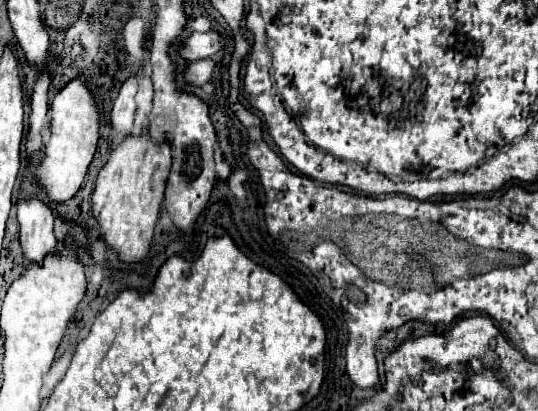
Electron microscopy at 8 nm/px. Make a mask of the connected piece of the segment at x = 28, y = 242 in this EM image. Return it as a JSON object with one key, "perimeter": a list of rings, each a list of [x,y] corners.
{"perimeter":[[[38,199],[18,201],[18,223],[20,223],[20,245],[26,259],[26,267],[42,263],[44,257],[60,253],[54,237],[52,209]]]}

